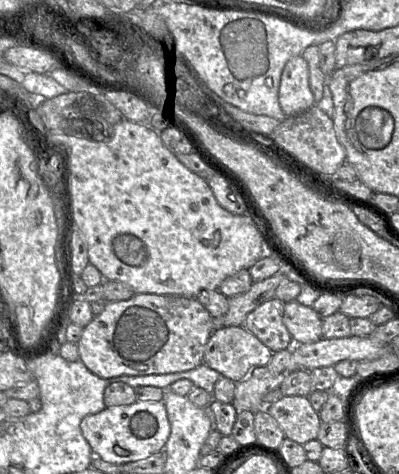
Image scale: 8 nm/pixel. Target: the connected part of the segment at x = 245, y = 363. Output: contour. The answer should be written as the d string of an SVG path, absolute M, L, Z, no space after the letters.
M243 325L216 328L204 351L204 364L235 383L244 380L255 368L269 363L273 352Z

